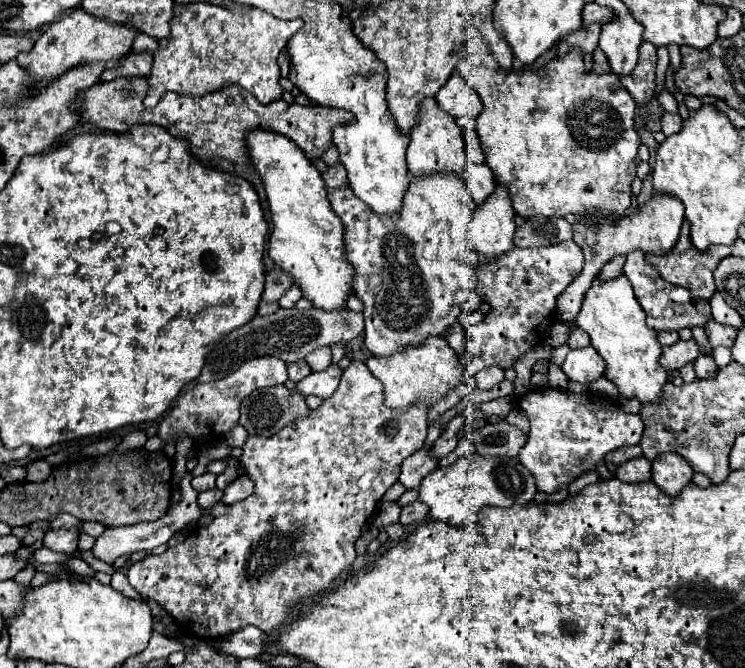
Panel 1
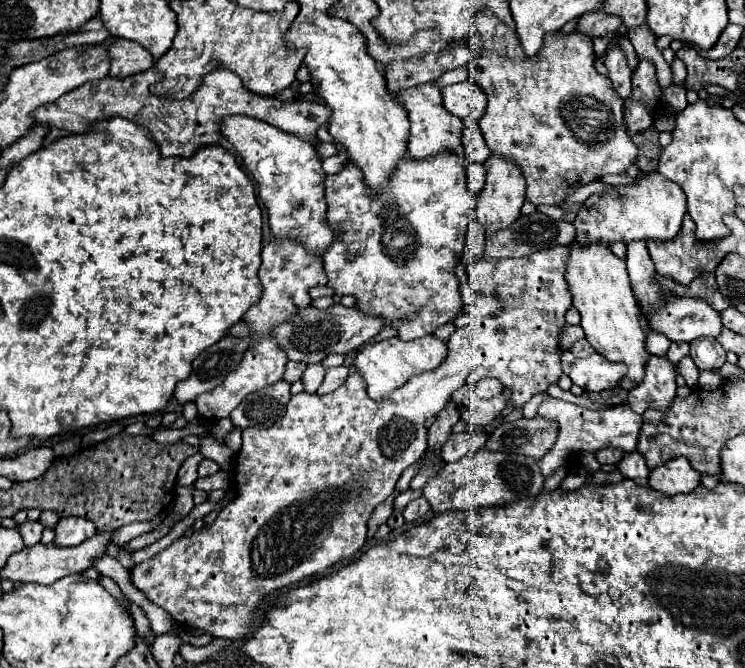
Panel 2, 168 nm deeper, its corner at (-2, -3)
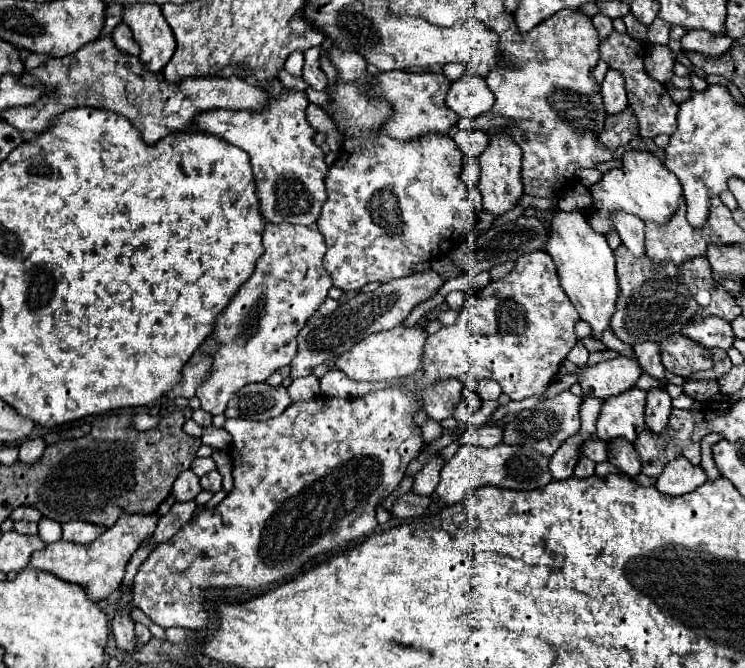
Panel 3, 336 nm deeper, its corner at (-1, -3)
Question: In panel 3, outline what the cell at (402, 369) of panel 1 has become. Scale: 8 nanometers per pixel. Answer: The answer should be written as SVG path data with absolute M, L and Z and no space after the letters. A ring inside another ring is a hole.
M395 327L389 331L379 331L375 335L365 337L357 345L353 345L347 353L337 359L337 369L341 369L353 381L391 381L409 377L411 373L423 369L423 349L427 343L427 331L421 327Z

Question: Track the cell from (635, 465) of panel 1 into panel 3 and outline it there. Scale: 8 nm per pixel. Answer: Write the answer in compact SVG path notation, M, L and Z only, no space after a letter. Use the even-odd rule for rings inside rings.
M615 439L609 441L607 445L609 445L609 463L613 463L617 469L621 469L631 477L641 473L641 459L629 441Z

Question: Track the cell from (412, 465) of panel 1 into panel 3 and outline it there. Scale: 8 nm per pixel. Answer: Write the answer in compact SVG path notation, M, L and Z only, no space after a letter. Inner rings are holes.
M447 379L431 385L423 391L425 399L425 411L427 415L441 423L447 417L453 417L459 401L461 401L461 381L459 379Z

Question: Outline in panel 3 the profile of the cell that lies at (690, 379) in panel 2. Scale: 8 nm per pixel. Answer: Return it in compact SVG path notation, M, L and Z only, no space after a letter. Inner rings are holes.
M675 333L661 341L663 365L669 373L681 375L687 379L695 371L705 371L713 367L713 361L703 345Z

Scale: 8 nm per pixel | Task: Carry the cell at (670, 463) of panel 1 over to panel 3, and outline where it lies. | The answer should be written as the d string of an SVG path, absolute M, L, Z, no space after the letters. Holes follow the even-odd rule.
M677 457L657 477L655 489L665 495L685 495L695 491L705 481L707 475L699 465L691 465L685 457Z

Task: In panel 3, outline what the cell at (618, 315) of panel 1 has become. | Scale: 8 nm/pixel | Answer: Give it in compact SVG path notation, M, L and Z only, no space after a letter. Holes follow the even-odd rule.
M557 211L551 223L551 239L543 247L557 267L561 287L577 309L579 317L587 321L593 329L593 337L601 339L605 331L611 329L611 315L615 313L619 297L619 277L615 273L615 255L605 241L605 235L591 231L587 217L579 211L565 213Z

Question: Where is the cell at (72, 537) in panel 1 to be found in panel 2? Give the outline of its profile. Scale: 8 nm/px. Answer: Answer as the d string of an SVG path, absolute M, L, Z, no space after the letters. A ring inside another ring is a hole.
M66 517L66 519L60 519L56 525L54 543L62 547L72 547L72 545L80 545L82 541L94 537L96 533L98 531L92 521L80 519L80 517Z

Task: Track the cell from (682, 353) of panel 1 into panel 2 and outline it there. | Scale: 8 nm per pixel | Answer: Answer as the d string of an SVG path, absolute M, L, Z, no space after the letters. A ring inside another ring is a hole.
M666 357L646 361L642 385L628 391L628 405L642 415L646 409L666 411L676 397L676 367Z

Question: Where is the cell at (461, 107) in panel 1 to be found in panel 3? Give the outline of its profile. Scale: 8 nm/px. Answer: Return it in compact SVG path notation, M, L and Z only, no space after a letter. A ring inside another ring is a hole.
M463 73L463 77L451 85L445 103L459 117L477 119L493 107L493 93L489 91L483 77Z

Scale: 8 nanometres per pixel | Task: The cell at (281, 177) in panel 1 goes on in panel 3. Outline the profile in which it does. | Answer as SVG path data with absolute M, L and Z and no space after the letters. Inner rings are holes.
M279 79L265 87L271 93L271 105L263 111L227 111L215 109L197 115L197 127L205 133L217 135L231 145L237 145L249 155L257 197L261 201L261 213L269 223L291 225L315 225L321 207L327 199L325 153L313 143L315 129L305 119L309 105L303 91L287 91Z

